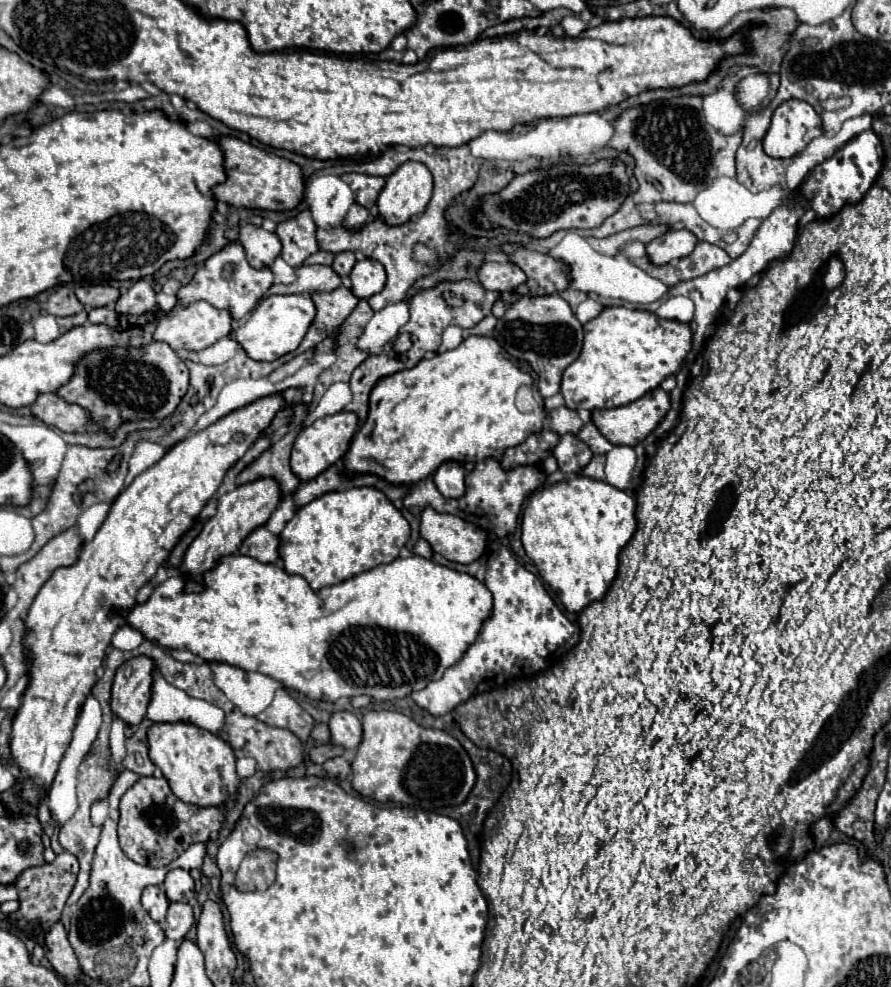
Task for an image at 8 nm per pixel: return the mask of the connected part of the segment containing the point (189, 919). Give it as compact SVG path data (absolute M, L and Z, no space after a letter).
M170 903L166 921L164 921L164 933L168 939L182 941L188 929L194 925L194 913L188 903Z

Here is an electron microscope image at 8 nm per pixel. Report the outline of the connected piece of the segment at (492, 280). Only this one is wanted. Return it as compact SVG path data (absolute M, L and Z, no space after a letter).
M488 261L480 269L480 281L484 289L504 293L504 291L514 291L518 285L526 283L526 273L514 263L500 265L500 263Z

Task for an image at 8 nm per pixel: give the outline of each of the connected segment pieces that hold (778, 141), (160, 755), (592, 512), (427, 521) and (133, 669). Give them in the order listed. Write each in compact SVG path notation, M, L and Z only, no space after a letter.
M788 99L772 113L764 137L764 153L774 159L790 159L822 135L822 119L816 109L800 99Z
M152 723L148 729L148 751L152 763L164 773L174 795L198 807L212 807L228 803L240 785L236 773L236 757L230 745L196 725L190 723Z
M582 475L552 483L530 495L522 513L522 545L526 555L538 567L542 579L554 589L566 609L582 611L586 605L606 595L610 581L614 581L618 573L618 555L636 531L634 507L636 501L626 491L616 489L606 481L596 481Z
M434 509L422 511L420 537L424 537L436 553L462 565L476 561L486 545L486 533L480 527Z
M132 657L118 671L112 685L112 711L124 723L136 727L144 717L152 697L156 663L150 657Z

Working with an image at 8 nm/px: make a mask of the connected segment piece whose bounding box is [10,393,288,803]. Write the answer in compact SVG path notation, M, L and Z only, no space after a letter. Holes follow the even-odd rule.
M278 393L268 395L264 399L256 399L254 403L228 413L226 417L218 419L210 427L194 435L188 435L186 439L176 443L172 449L168 449L166 455L158 463L146 469L146 473L140 473L126 487L126 491L116 497L106 521L102 523L94 539L82 547L76 565L56 569L54 575L44 583L44 587L36 595L30 607L30 613L26 617L28 633L24 637L26 651L30 653L30 671L28 671L30 687L26 689L24 701L18 707L18 713L14 717L12 739L10 739L12 763L20 767L20 775L26 779L20 791L20 795L26 801L36 803L42 795L42 789L34 787L32 783L34 777L42 779L46 785L54 781L60 761L72 741L78 709L96 683L96 671L102 665L102 659L106 655L106 649L110 647L112 635L116 633L118 627L126 623L124 617L108 617L108 611L112 607L122 611L122 609L130 609L136 605L138 589L144 587L156 575L158 567L168 559L178 539L194 527L200 511L222 485L226 471L230 471L260 437L264 437L264 429L270 427L276 413L286 409L286 405L288 405L286 399ZM96 597L100 599L98 611L94 607Z

